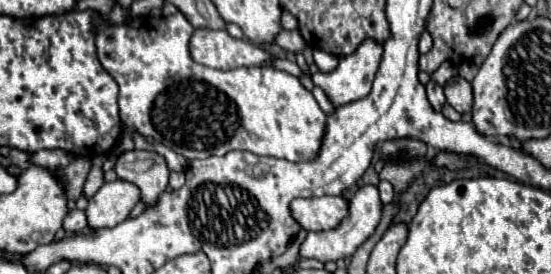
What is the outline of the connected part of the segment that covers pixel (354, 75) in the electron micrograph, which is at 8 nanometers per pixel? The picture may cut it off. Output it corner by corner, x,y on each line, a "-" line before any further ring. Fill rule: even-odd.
365,39
357,53
341,57
331,73
315,73
311,79
319,85
335,107
367,97
373,77
381,61
383,47
373,39

